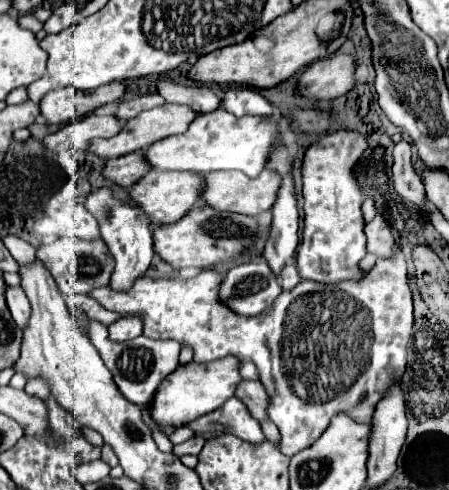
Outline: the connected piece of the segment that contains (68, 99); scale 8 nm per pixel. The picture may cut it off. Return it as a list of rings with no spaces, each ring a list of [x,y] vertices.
[[[110,82],[90,92],[78,92],[68,86],[68,88],[50,90],[40,100],[40,112],[46,124],[64,124],[64,122],[78,120],[104,104],[116,102],[122,96],[124,96],[122,82]]]

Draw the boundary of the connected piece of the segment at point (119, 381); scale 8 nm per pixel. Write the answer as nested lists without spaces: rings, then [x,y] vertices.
[[[88,318],[86,326],[88,326],[88,338],[100,352],[106,368],[112,372],[118,390],[128,400],[134,400],[134,404],[138,404],[138,406],[146,406],[150,402],[150,398],[154,396],[162,378],[166,378],[170,372],[174,372],[178,368],[180,344],[176,340],[152,340],[146,336],[138,336],[138,338],[126,340],[126,342],[112,342],[108,338],[108,328],[104,324],[100,324],[98,320]]]

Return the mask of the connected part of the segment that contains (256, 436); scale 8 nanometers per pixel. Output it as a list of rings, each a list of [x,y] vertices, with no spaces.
[[[228,398],[220,408],[216,408],[210,414],[204,414],[190,422],[190,428],[198,434],[220,434],[220,432],[230,432],[246,442],[260,444],[264,440],[262,428],[258,422],[246,412],[246,406],[238,398]]]

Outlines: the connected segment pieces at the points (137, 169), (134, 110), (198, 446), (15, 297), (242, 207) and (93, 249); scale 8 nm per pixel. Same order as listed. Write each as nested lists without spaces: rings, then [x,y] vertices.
[[[132,152],[108,160],[102,168],[102,176],[122,188],[130,188],[130,184],[134,184],[134,180],[140,180],[148,170],[150,166],[144,162],[142,152]]]
[[[138,96],[138,98],[132,98],[132,100],[122,100],[120,106],[116,108],[114,116],[120,122],[126,122],[126,120],[138,116],[140,112],[150,110],[150,108],[154,108],[158,104],[164,104],[164,98],[162,96]]]
[[[192,436],[190,440],[182,442],[182,444],[176,444],[174,446],[174,454],[176,456],[184,456],[184,454],[200,454],[204,446],[204,438],[202,436]]]
[[[6,286],[4,296],[6,296],[6,304],[8,304],[10,312],[12,312],[12,318],[16,320],[16,324],[20,328],[24,328],[26,320],[30,316],[30,302],[28,302],[26,294],[22,292],[20,286]]]
[[[264,170],[258,178],[248,178],[242,172],[210,172],[204,178],[204,190],[200,194],[202,202],[214,210],[236,212],[246,216],[256,216],[264,210],[270,210],[274,204],[274,194],[278,192],[280,176],[276,172]]]
[[[62,238],[50,246],[40,246],[36,250],[36,258],[48,266],[50,274],[56,280],[56,286],[64,296],[88,294],[94,288],[106,286],[110,282],[110,272],[114,270],[114,260],[110,260],[110,252],[102,240],[86,242],[78,238]]]

